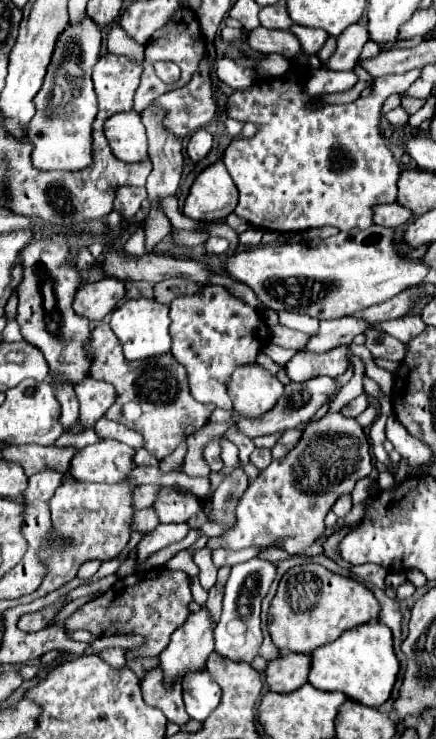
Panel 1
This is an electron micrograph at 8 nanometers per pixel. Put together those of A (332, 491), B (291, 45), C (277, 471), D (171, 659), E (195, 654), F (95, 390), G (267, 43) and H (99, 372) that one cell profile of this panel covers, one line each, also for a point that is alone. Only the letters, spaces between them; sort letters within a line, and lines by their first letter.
A C
B G
D E
F
H

